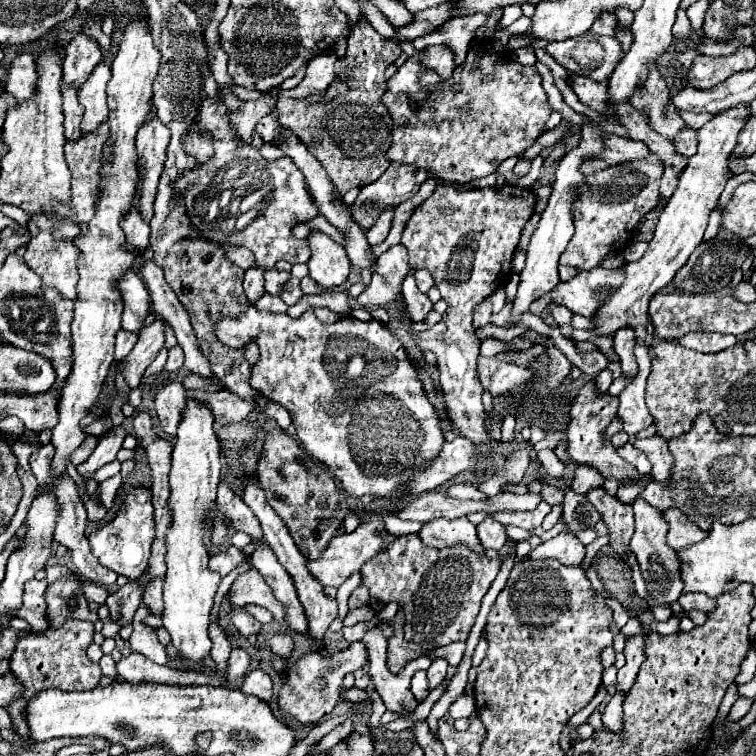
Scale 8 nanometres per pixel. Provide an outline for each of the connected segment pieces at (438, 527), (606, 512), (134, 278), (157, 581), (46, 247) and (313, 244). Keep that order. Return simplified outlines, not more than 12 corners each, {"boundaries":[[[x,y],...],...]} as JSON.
{"boundaries":[[[468,518],[432,520],[418,532],[436,550],[464,544],[484,554]],[[604,488],[586,496],[610,532],[610,546],[622,560],[634,534],[632,508]],[[130,270],[118,290],[124,298],[122,328],[138,334],[150,312],[150,294]],[[154,578],[142,592],[142,602],[154,616],[164,610],[162,584]],[[44,214],[24,260],[44,288],[76,298],[78,250],[50,234]],[[322,232],[308,244],[308,276],[318,288],[344,284],[346,250]]]}

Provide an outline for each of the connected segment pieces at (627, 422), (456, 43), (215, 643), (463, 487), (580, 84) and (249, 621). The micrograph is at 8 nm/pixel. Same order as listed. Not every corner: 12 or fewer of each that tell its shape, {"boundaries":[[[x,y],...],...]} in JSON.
{"boundaries":[[[634,346],[640,372],[618,396],[618,414],[628,436],[652,424],[644,402],[650,374],[648,346]],[[484,14],[458,18],[434,34],[412,42],[420,52],[434,44],[444,44],[454,52],[456,66],[468,56]],[[218,624],[208,626],[210,654],[224,674],[232,647]],[[454,484],[446,494],[458,500],[486,500],[472,484]],[[576,76],[574,92],[582,104],[608,114],[608,80]],[[242,608],[232,610],[232,622],[244,636],[258,634],[262,626]]]}

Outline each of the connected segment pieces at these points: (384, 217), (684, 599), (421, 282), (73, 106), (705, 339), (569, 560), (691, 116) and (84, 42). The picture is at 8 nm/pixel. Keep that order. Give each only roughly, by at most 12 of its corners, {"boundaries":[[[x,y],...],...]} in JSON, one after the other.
{"boundaries":[[[384,210],[366,230],[368,244],[376,246],[388,236],[394,210]],[[682,594],[684,610],[714,610],[714,598],[706,594]],[[414,270],[418,290],[424,294],[434,286],[430,272]],[[62,90],[66,140],[80,138],[82,106],[74,90]],[[692,332],[678,340],[682,346],[714,354],[738,342],[726,334]],[[570,532],[540,544],[528,558],[582,566],[586,546]],[[680,110],[681,118],[690,127],[699,130],[713,116]],[[86,34],[66,46],[62,86],[78,90],[100,60]]]}

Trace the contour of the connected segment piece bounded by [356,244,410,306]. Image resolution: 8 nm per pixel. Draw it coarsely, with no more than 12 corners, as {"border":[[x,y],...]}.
{"border":[[402,244],[384,252],[356,302],[380,306],[402,296],[410,272]]}

